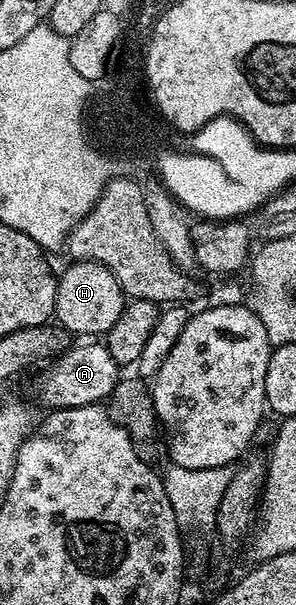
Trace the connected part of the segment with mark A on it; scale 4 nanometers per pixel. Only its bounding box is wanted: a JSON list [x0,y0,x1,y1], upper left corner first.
[40,340,122,408]

